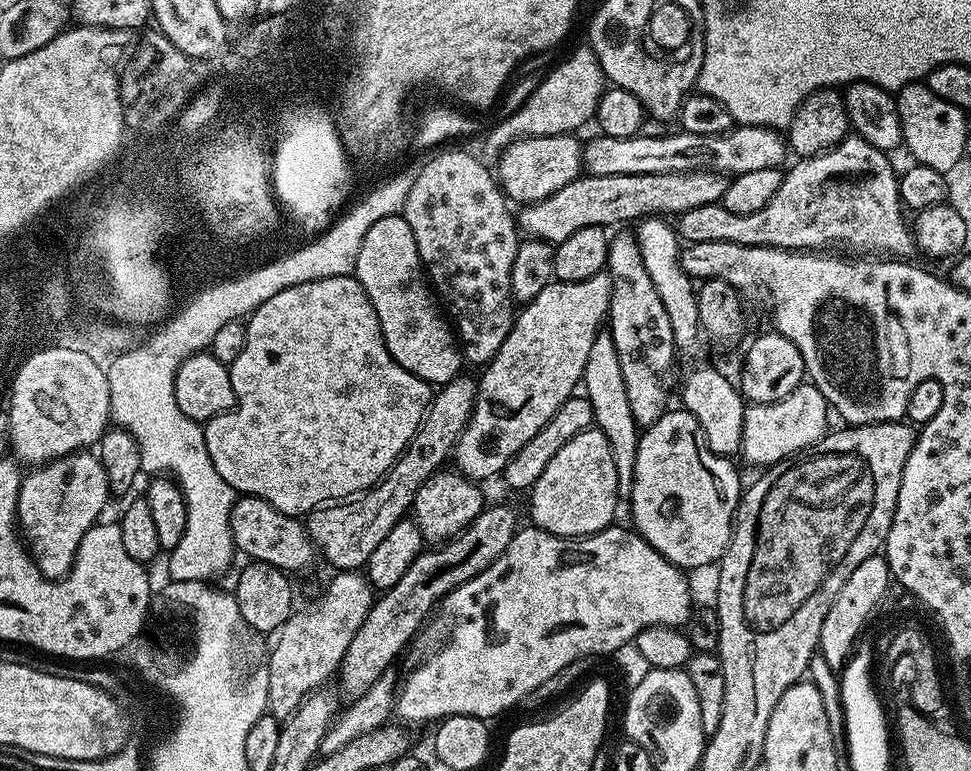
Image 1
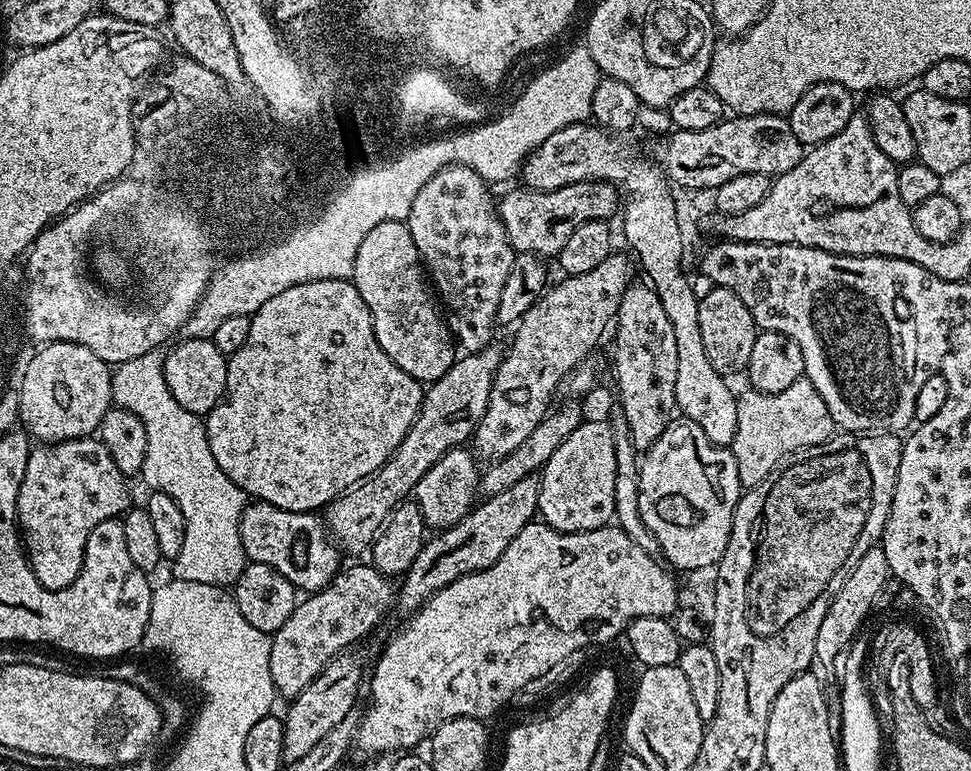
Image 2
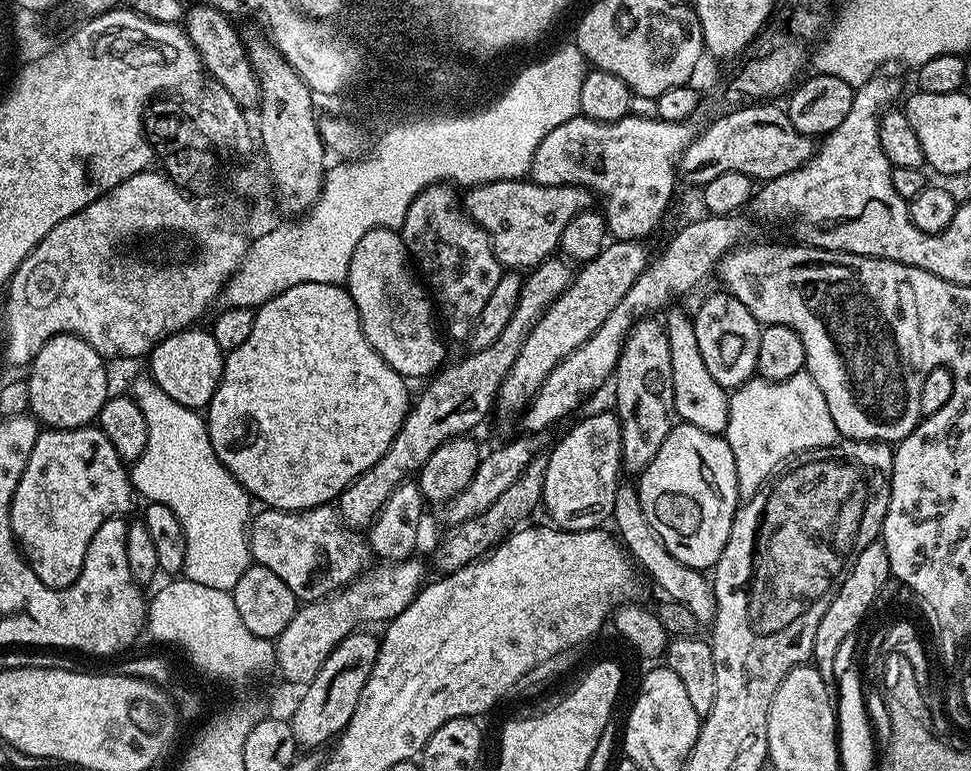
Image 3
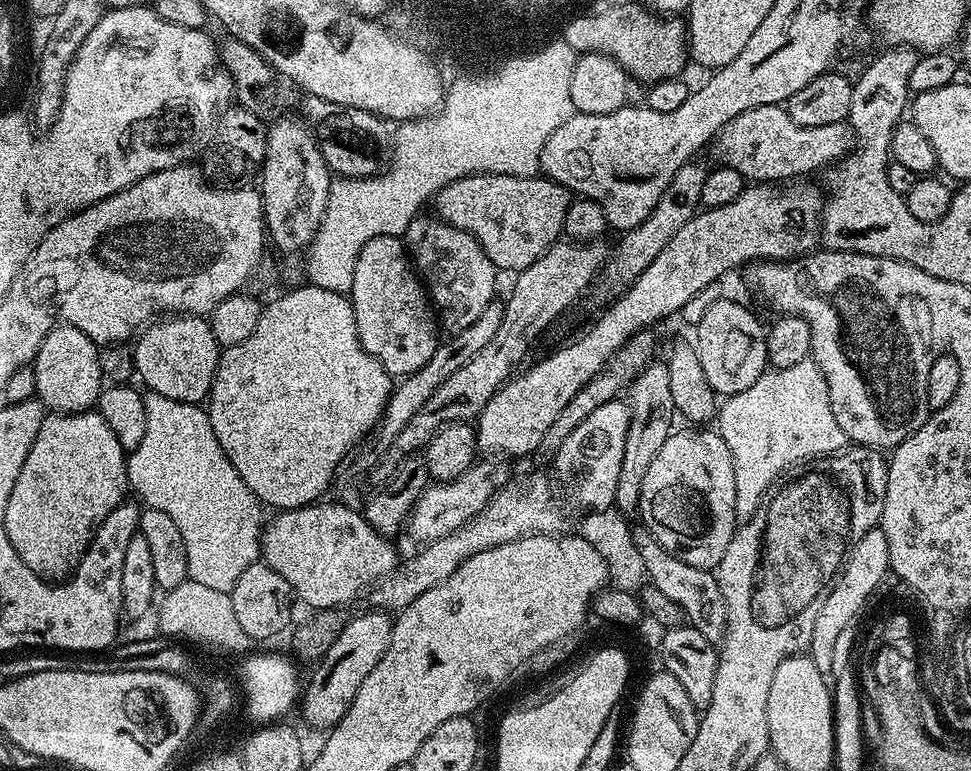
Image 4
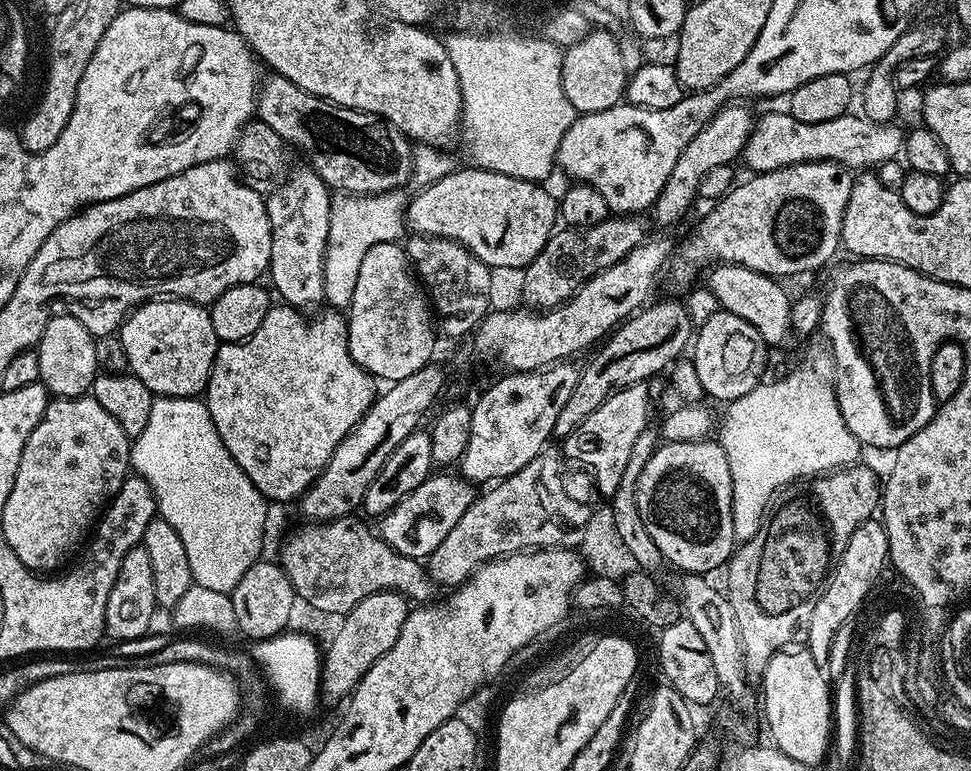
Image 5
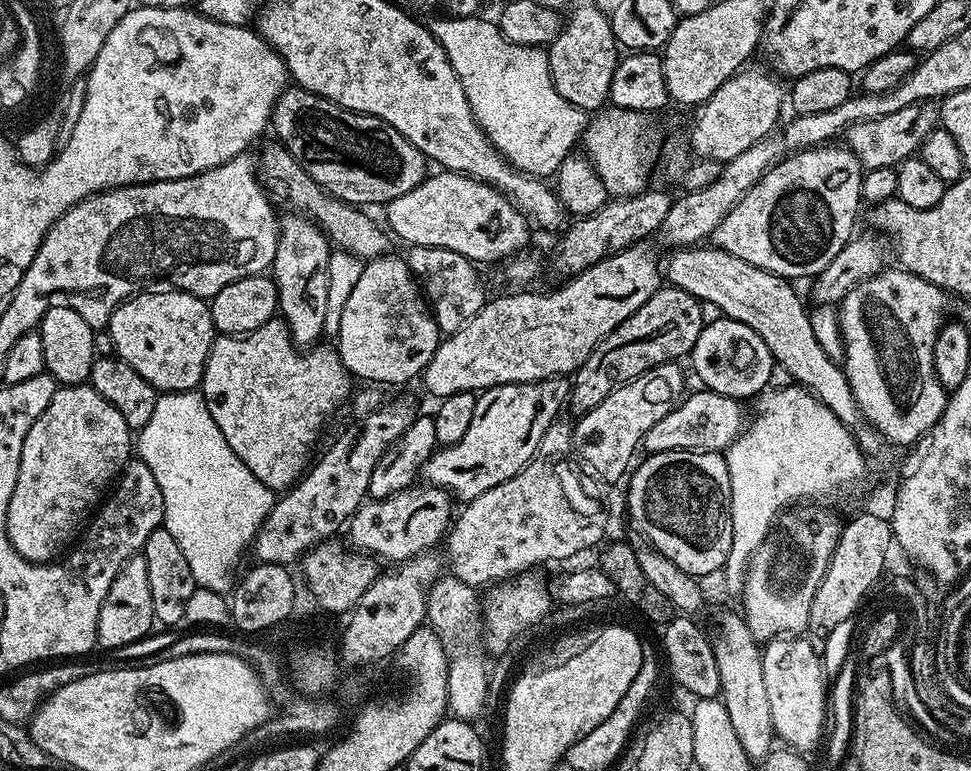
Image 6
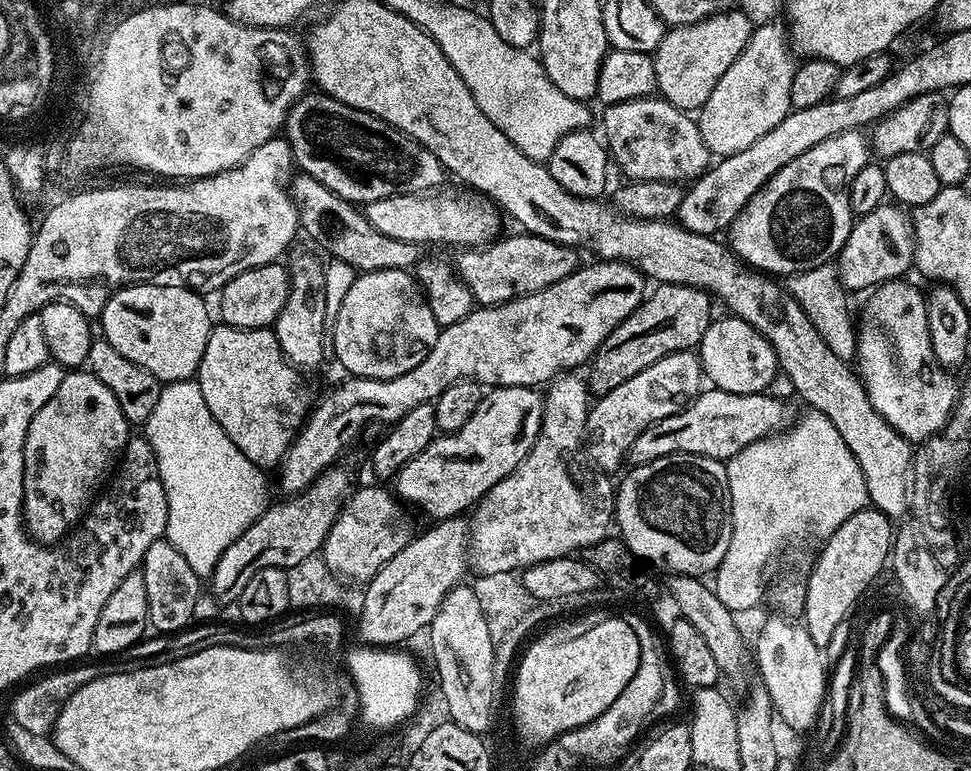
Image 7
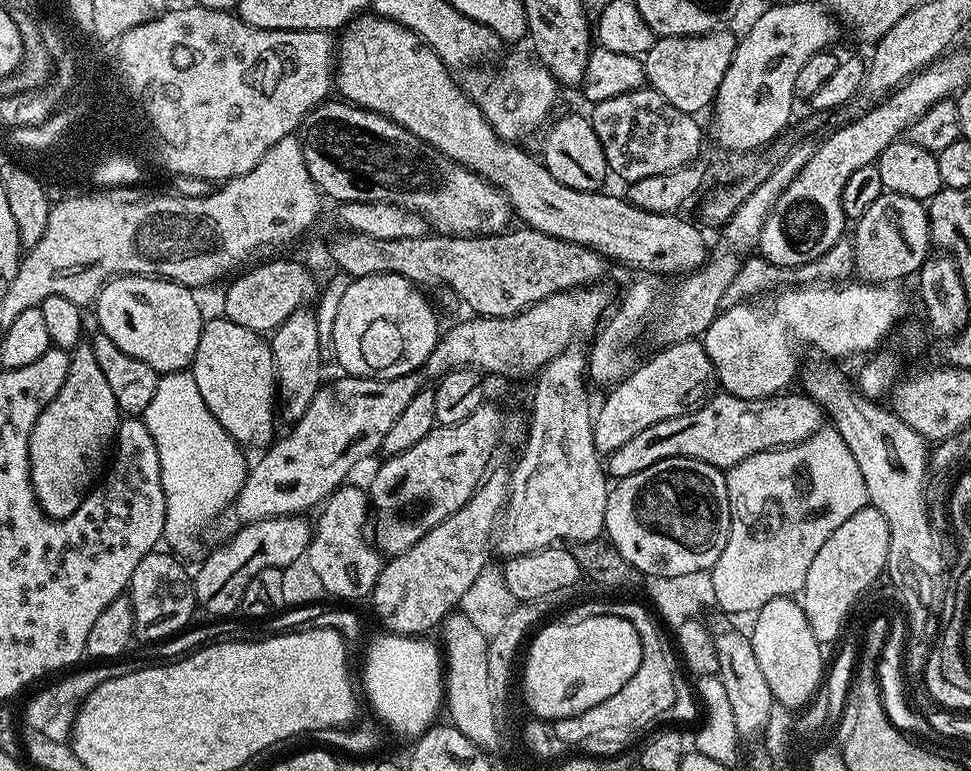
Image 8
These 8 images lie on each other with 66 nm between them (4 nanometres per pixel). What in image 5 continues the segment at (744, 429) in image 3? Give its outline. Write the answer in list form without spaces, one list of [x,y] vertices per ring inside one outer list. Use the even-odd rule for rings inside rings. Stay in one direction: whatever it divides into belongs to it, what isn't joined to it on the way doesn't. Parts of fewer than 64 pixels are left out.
[[[827,342],[819,343],[805,348],[806,356],[801,368],[796,368],[777,380],[765,379],[754,390],[750,390],[750,394],[742,394],[742,398],[727,401],[724,421],[721,424],[719,421],[718,424],[718,443],[722,450],[726,450],[726,462],[730,462],[732,521],[737,541],[750,539],[760,528],[779,488],[787,489],[792,486],[787,484],[792,484],[803,476],[823,476],[838,468],[849,467],[861,459],[862,445],[854,438],[854,434],[850,434],[846,418],[842,418],[842,410],[838,410],[834,383],[836,359]]]

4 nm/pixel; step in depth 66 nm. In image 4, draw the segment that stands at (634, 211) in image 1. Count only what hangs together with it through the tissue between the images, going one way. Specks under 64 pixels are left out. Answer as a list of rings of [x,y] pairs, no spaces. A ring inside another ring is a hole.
[[[543,175],[463,176],[434,197],[435,215],[450,226],[466,230],[480,243],[492,265],[501,273],[515,274],[533,264],[551,244],[561,239],[570,203],[567,188]]]

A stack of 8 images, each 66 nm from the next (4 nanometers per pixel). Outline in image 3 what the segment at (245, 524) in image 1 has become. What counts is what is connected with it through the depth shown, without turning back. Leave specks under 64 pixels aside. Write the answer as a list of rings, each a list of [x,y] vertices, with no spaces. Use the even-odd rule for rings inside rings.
[[[265,507],[260,511],[251,517],[248,529],[248,548],[253,561],[266,566],[266,570],[274,570],[290,586],[297,601],[311,602],[331,596],[347,588],[365,571],[364,563],[370,560],[365,537],[349,528],[335,507],[305,508],[302,512]]]

